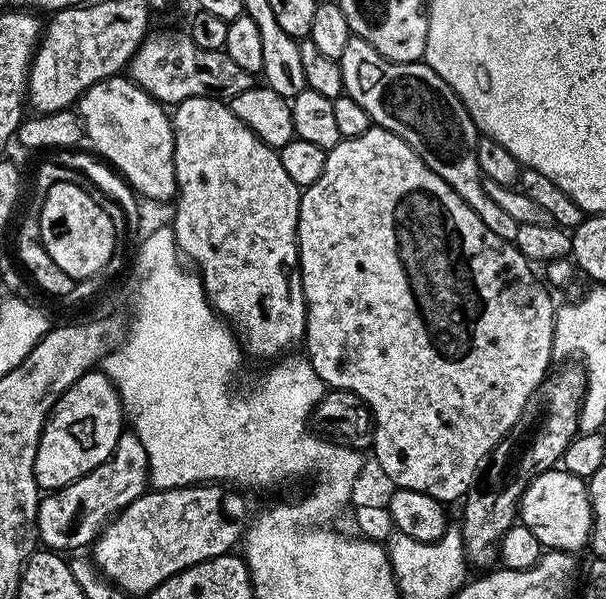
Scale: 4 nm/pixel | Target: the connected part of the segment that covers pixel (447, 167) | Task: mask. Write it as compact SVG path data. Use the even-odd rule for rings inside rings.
M352 37L337 60L343 77L343 92L357 101L368 113L371 124L396 133L418 154L420 161L445 181L469 207L476 217L496 233L496 237L513 240L518 223L504 213L492 197L488 197L484 176L477 164L478 126L472 121L460 97L424 61L394 63L386 59L368 41Z

